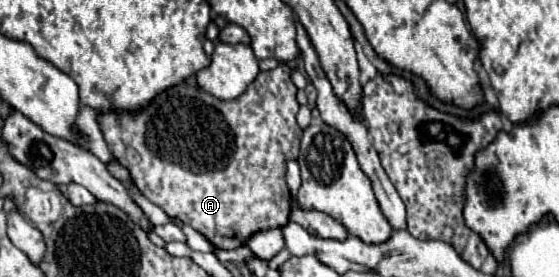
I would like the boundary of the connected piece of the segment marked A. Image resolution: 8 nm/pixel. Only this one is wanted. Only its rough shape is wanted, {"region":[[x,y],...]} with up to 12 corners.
{"region":[[289,66],[99,114],[163,212],[233,250],[291,214]]}

